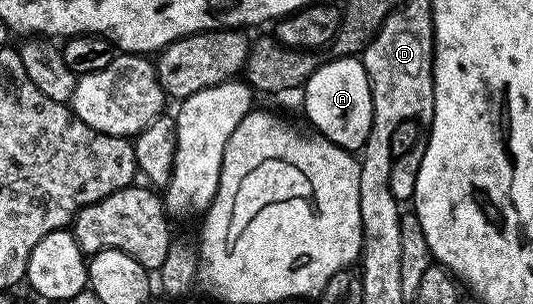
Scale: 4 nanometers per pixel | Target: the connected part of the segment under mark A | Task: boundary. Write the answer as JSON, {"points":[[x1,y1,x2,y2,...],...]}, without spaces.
{"points":[[356,56,333,57,329,62,318,64,303,86,305,113,316,132,324,140,350,151,364,150,365,140,373,126,371,87,365,64]]}

